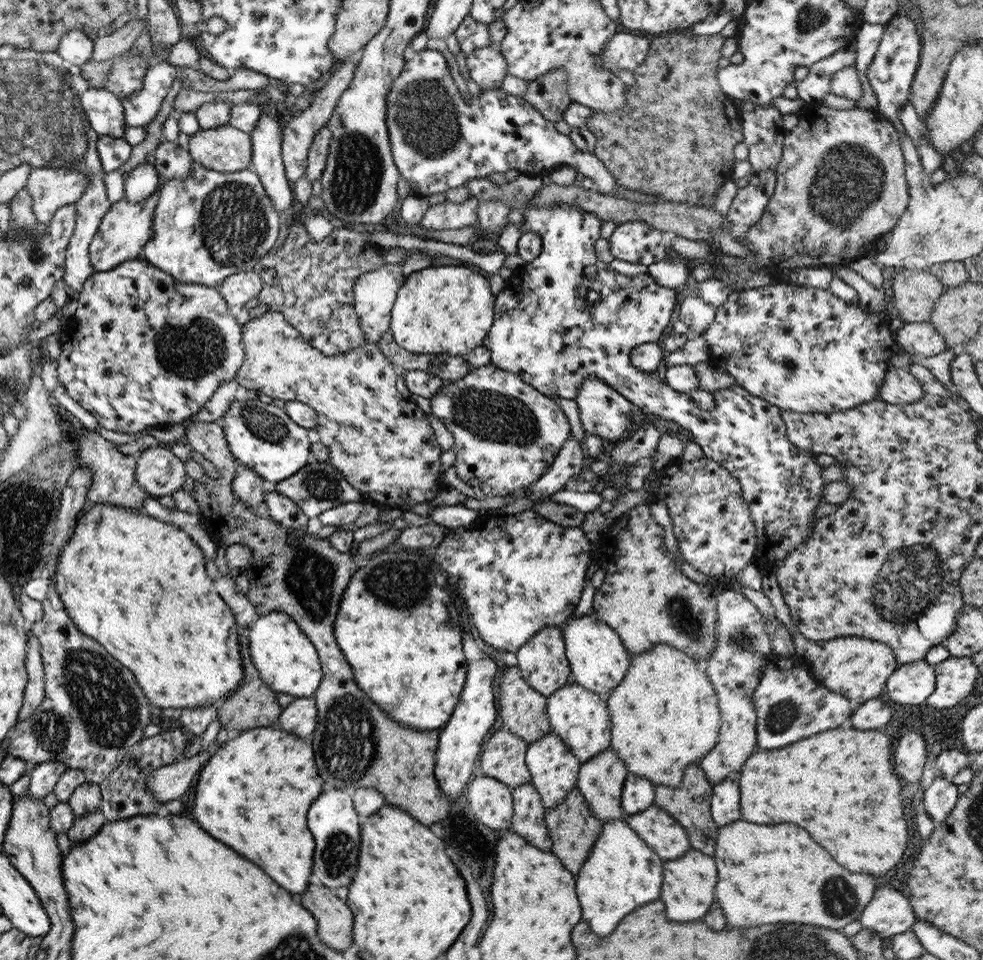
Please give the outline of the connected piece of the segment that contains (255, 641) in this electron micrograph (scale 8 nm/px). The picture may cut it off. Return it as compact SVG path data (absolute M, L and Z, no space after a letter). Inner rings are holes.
M269 612L254 618L247 626L248 651L251 662L257 669L260 679L274 692L283 692L297 698L313 696L316 686L320 683L321 669L314 646L301 632L301 629L285 613Z

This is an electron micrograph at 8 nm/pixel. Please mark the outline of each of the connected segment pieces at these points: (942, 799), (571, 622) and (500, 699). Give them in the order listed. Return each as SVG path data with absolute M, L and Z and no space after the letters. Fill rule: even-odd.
M940 776L935 778L929 786L922 791L923 808L927 818L935 822L944 822L947 816L952 812L955 806L958 795L957 787L952 784L950 778Z
M591 609L583 616L569 616L564 624L560 626L560 631L564 644L564 653L570 668L570 680L595 694L603 697L607 696L608 692L619 684L630 663L630 655L624 649L618 634L610 626L607 626L607 623L596 617Z
M506 667L502 672L497 688L498 718L502 728L511 731L515 736L522 738L526 744L537 742L540 736L550 731L550 724L546 717L545 705L546 697L533 690L528 684L525 684L520 670L517 667Z

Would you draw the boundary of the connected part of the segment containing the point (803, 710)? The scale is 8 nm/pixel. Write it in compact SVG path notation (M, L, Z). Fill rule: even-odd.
M800 657L766 659L761 678L752 694L756 714L758 751L779 750L821 730L837 728L851 714L849 699L827 690L814 680Z

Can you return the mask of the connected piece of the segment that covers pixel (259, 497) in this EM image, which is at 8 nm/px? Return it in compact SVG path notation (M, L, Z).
M241 465L230 482L233 494L259 515L264 514L264 492L271 485L249 467Z

